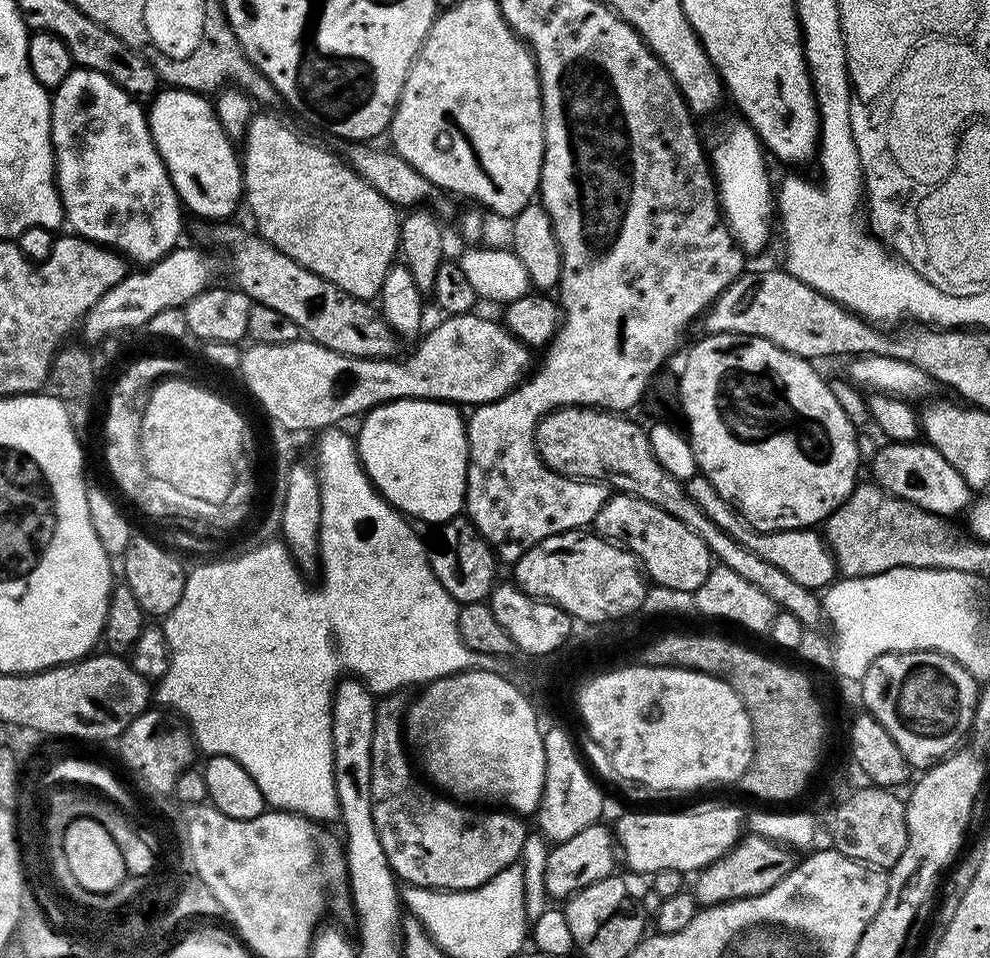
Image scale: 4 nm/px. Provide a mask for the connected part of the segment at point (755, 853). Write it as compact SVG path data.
M755 834L745 835L727 854L695 873L696 885L691 885L690 891L700 906L725 904L747 896L757 896L778 886L778 882L782 882L782 878L790 874L794 866L792 855L794 852L791 847L777 841L767 840L766 837Z

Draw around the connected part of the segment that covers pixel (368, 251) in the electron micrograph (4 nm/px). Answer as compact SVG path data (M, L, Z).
M257 111L242 139L243 195L246 197L246 204L248 200L248 208L252 211L252 220L257 224L255 227L259 235L269 240L282 254L294 258L294 262L298 262L306 270L346 290L346 294L350 294L355 300L375 301L380 295L380 287L386 274L397 263L400 251L401 217L396 205L382 198L382 194L378 194L374 186L367 184L349 166L347 160L337 153L336 157L330 149L299 136L272 112L275 111Z

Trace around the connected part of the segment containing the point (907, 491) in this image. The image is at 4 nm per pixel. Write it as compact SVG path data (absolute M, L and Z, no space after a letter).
M888 442L884 445L885 448L878 449L872 460L871 479L878 487L941 518L952 518L955 512L963 513L969 507L970 489L962 474L958 474L958 470L954 470L954 466L950 466L931 444Z

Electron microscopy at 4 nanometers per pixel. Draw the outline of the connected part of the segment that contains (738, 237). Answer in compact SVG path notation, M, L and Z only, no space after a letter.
M746 122L739 123L730 125L728 133L713 148L711 145L710 163L728 229L740 249L746 254L752 254L767 246L772 224L774 228L774 184L768 181L768 168L764 165L766 152L755 130Z

